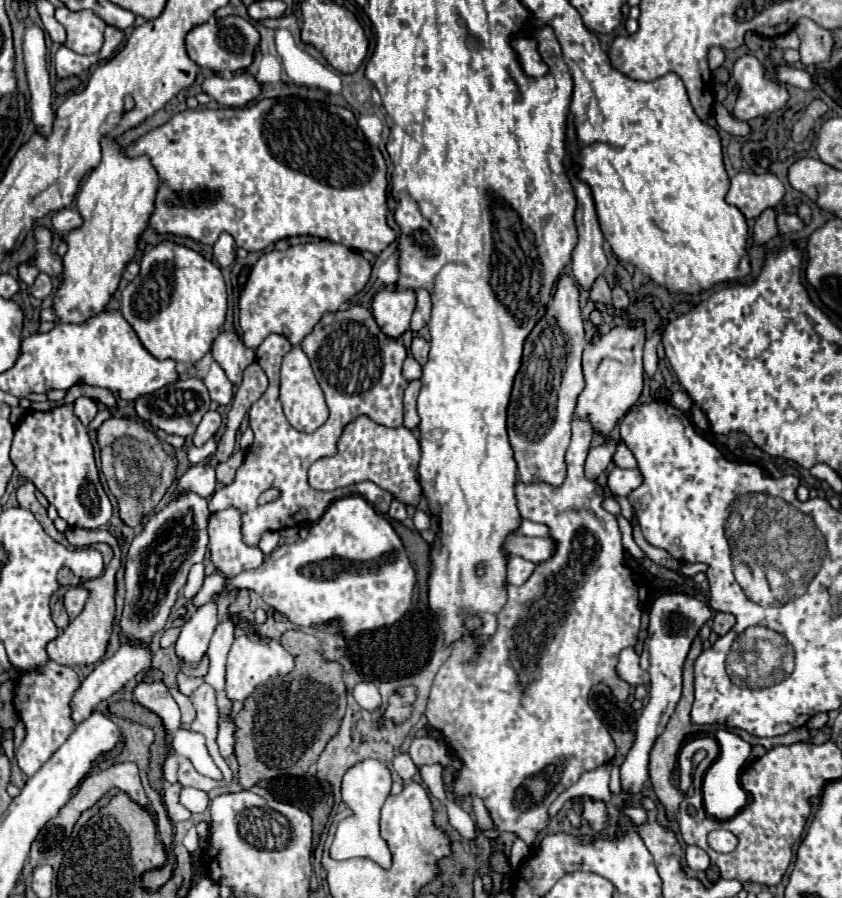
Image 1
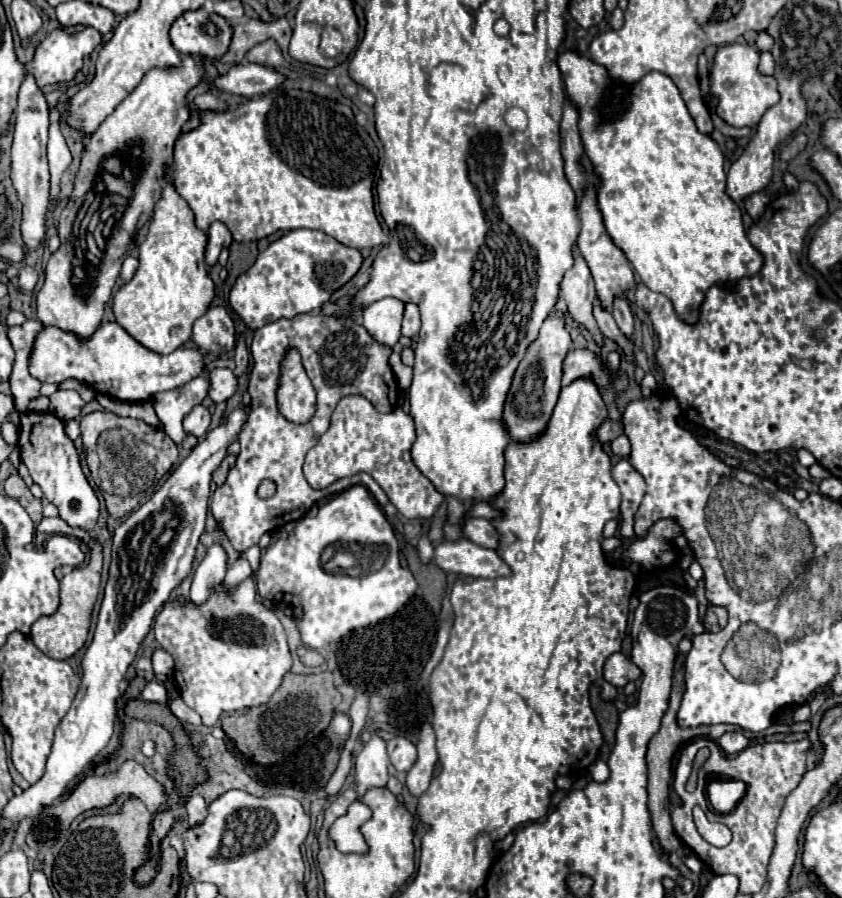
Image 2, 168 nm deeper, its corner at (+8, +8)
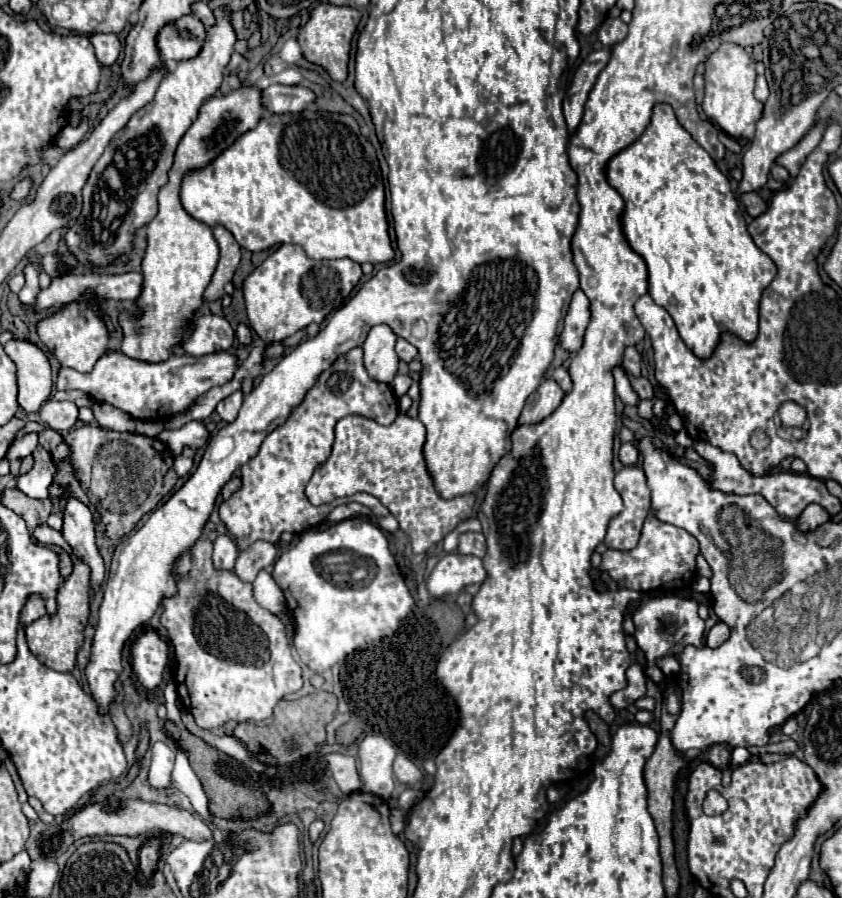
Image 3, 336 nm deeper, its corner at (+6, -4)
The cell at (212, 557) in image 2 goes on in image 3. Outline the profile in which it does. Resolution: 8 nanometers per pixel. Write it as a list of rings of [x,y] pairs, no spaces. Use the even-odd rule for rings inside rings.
[[[218,536],[214,540],[214,568],[232,570],[238,558],[238,548],[230,536]]]

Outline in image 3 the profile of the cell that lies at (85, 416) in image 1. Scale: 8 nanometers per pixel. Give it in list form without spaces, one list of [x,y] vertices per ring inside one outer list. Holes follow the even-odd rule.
[[[48,400],[40,408],[40,418],[42,424],[50,426],[52,430],[66,434],[68,430],[74,428],[78,420],[78,406],[74,402],[58,402],[58,400]]]

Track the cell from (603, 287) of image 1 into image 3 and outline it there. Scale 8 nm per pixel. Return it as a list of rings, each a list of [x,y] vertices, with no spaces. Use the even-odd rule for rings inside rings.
[[[628,374],[628,378],[630,378],[630,384],[632,384],[634,392],[640,396],[640,400],[642,400],[642,398],[652,398],[652,396],[654,396],[652,384],[650,384],[648,380],[644,380],[642,376],[630,376],[630,374]]]

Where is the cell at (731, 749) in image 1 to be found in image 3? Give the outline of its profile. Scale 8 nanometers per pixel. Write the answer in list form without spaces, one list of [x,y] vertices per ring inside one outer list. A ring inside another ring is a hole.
[[[735,747],[731,753],[731,765],[733,767],[740,766],[750,759],[750,752],[745,747]]]

